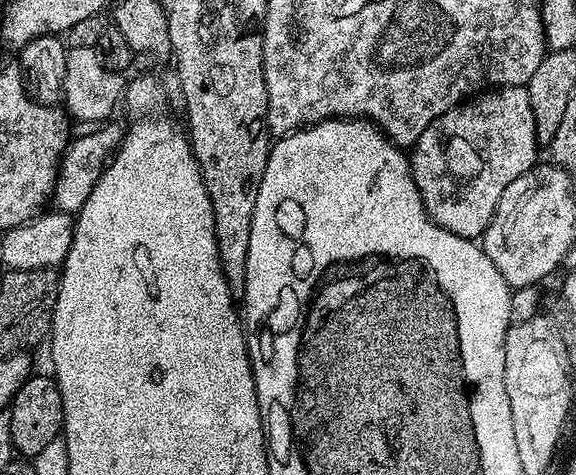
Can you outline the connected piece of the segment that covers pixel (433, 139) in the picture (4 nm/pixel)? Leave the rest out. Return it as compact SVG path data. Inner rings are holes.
M500 86L498 88L491 88L486 92L480 93L478 96L472 97L470 100L460 102L458 106L454 106L452 110L445 112L437 120L433 120L433 124L429 124L429 128L425 128L425 132L421 132L421 136L409 150L411 175L417 184L417 192L421 194L421 200L427 209L427 217L441 228L445 228L462 238L470 238L472 240L482 239L485 228L491 223L491 217L495 214L497 200L501 200L501 192L505 192L505 188L509 188L509 184L513 184L513 180L517 180L517 176L529 172L529 168L536 165L537 157L535 158L535 153L538 150L541 150L541 146L535 140L533 104L529 104L529 92L526 86Z

